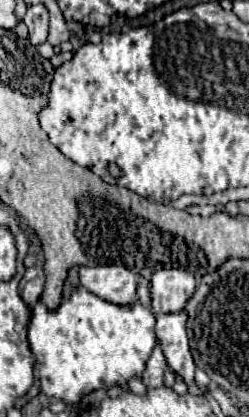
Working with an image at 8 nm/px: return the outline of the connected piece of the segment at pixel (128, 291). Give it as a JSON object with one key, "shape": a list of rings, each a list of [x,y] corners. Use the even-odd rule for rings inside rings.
{"shape":[[[95,265],[79,267],[81,285],[87,291],[107,299],[111,303],[133,303],[137,301],[137,275],[123,265]]]}

